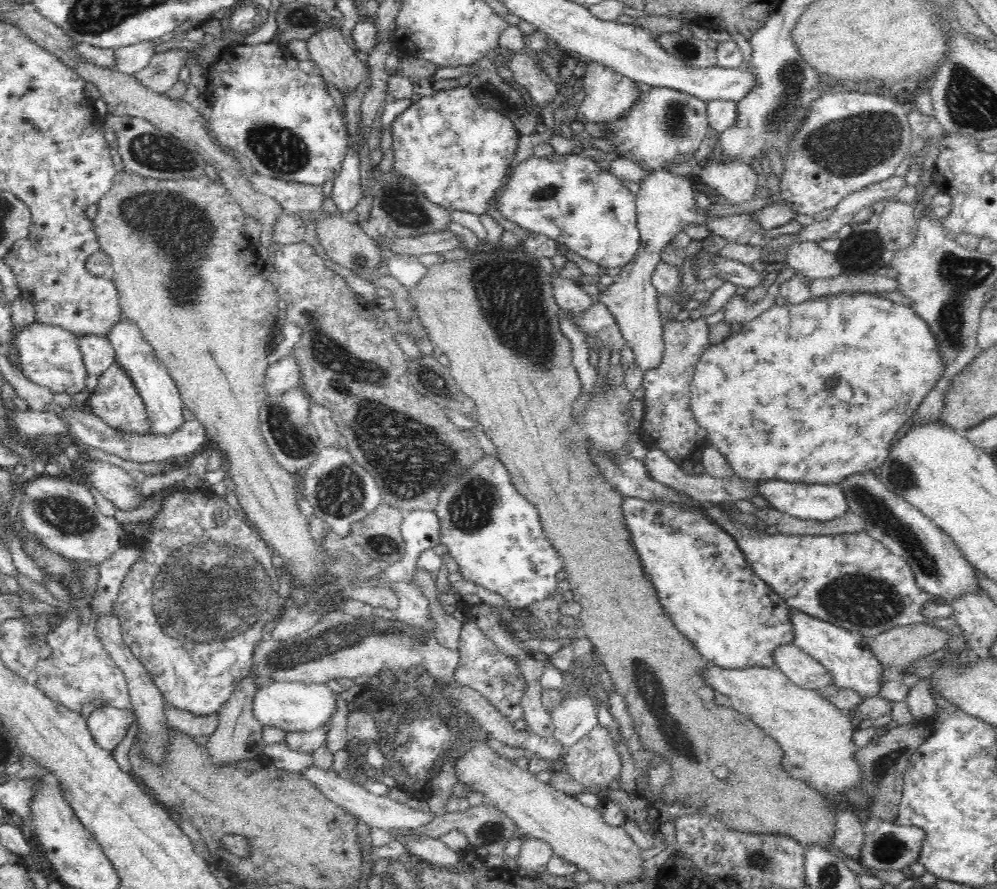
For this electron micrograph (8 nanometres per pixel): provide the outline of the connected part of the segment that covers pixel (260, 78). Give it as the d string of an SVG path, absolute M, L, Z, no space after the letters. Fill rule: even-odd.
M272 40L263 44L248 45L232 45L227 46L225 51L222 50L221 55L218 55L216 60L207 62L209 72L208 76L208 101L212 112L210 112L209 127L216 134L220 146L231 148L234 154L242 159L245 164L256 171L257 174L270 176L275 179L282 179L295 183L323 185L327 180L334 179L340 174L342 164L348 148L348 131L350 128L346 125L346 115L342 113L334 102L332 94L326 88L324 77L318 72L306 73L298 64L298 60L280 43Z

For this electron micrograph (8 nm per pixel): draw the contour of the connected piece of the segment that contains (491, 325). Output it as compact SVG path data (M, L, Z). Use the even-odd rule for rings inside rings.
M503 246L499 251L492 249L492 251L481 252L476 254L476 256L473 256L470 252L469 257L465 260L445 260L444 262L429 266L428 274L414 287L409 288L409 293L410 300L414 301L414 309L416 309L417 315L421 318L421 322L430 334L432 344L438 346L450 360L448 368L451 371L452 377L462 387L464 394L474 399L476 409L478 409L477 422L484 427L484 433L491 439L496 450L498 450L497 458L507 468L512 484L530 504L536 507L544 536L558 553L563 571L566 572L566 580L570 582L573 599L581 604L578 618L580 618L585 628L585 636L596 647L596 652L598 652L598 656L604 663L606 674L611 675L613 679L612 684L625 703L627 715L630 717L635 734L637 734L641 742L641 749L651 752L654 759L663 759L669 763L670 776L667 776L662 788L659 789L658 801L673 808L674 805L676 805L676 808L678 808L678 805L682 805L679 808L679 813L691 811L697 812L699 816L708 815L708 817L712 817L712 819L724 824L724 826L735 832L784 836L796 841L806 851L814 845L826 849L828 844L833 843L835 840L836 815L841 808L841 804L836 798L826 796L824 793L816 790L816 788L811 787L807 784L806 780L791 776L789 770L782 764L784 749L771 736L766 735L759 726L756 726L748 715L738 712L731 706L718 706L716 704L714 687L706 683L705 676L702 675L702 672L705 672L706 668L710 666L710 662L700 654L694 641L686 638L686 635L678 630L678 627L674 625L674 621L670 619L669 612L660 604L658 589L656 589L654 581L648 578L644 565L642 565L642 560L640 560L638 551L636 551L634 546L632 533L626 526L621 504L623 501L622 495L606 481L586 450L578 448L577 452L573 452L569 448L562 446L562 430L566 428L566 422L571 418L573 402L578 399L583 391L583 386L575 367L572 365L572 342L564 336L564 332L562 332L559 326L561 309L555 300L554 290L554 276L550 276L547 271L540 267L538 257L533 257L522 248L509 250L507 246ZM716 766L724 766L728 770L728 778L718 778L718 774L714 772Z

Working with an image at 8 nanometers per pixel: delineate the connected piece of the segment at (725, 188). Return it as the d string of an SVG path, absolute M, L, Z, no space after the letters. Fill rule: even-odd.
M709 160L696 171L700 180L716 189L724 202L740 205L755 197L757 174L750 163Z

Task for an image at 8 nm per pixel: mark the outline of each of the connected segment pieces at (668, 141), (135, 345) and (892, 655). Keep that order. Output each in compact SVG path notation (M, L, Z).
M652 87L649 92L642 93L643 98L636 107L627 111L621 119L605 123L605 127L608 128L610 134L612 134L612 137L609 139L612 140L614 146L616 146L615 152L617 156L634 158L638 161L640 166L651 168L663 166L668 160L674 160L674 158L678 158L678 156L684 156L688 153L694 154L707 135L706 132L709 127L707 119L708 104L704 100L699 100L684 92L666 87Z
M124 319L107 337L116 352L116 360L128 370L136 388L140 391L150 421L150 434L157 436L174 435L187 422L184 420L185 404L180 396L176 381L166 371L164 364L155 356L151 346L142 339L138 327Z
M924 621L891 628L876 635L869 645L886 668L895 667L904 673L911 661L944 649L954 634L961 634L961 628L954 627L950 633Z

